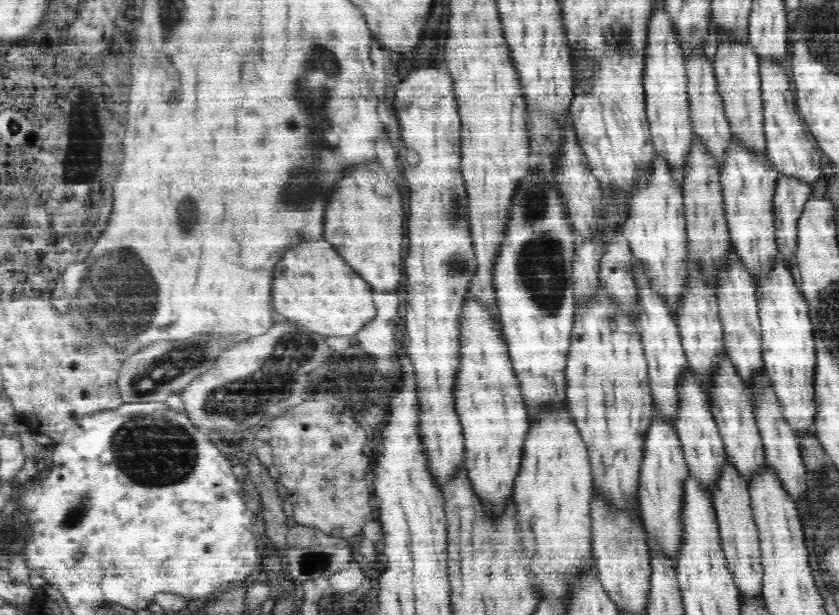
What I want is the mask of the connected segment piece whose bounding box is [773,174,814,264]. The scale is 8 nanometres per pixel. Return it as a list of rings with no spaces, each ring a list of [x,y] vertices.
[[[780,174],[773,196],[775,237],[778,257],[782,256],[788,264],[795,261],[798,248],[798,221],[806,202],[814,194],[811,186],[802,180]]]

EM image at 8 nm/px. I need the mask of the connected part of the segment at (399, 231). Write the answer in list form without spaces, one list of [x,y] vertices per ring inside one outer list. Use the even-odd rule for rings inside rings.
[[[376,162],[376,166],[360,166],[356,174],[348,174],[344,182],[340,182],[340,190],[332,194],[332,206],[328,206],[324,214],[323,236],[332,243],[338,250],[344,250],[344,259],[356,266],[356,271],[360,276],[372,286],[372,290],[397,291],[399,292],[400,282],[402,282],[402,242],[404,242],[404,210],[402,210],[402,196],[392,196],[398,194],[396,186],[390,182],[386,170]]]

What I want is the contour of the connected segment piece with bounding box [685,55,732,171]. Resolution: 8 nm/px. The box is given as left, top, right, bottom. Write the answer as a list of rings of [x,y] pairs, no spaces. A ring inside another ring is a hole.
[[[704,55],[703,57],[696,56],[685,63],[685,69],[687,72],[689,113],[693,124],[693,134],[695,136],[695,139],[700,139],[700,141],[702,141],[702,143],[704,143],[704,145],[708,147],[708,151],[710,151],[710,153],[712,153],[712,157],[716,159],[716,163],[718,163],[718,167],[720,167],[721,171],[721,166],[723,165],[725,152],[727,146],[729,145],[730,139],[732,139],[732,134],[728,119],[724,114],[724,103],[722,103],[720,93],[717,89],[716,75],[713,63],[708,60],[706,55]]]

